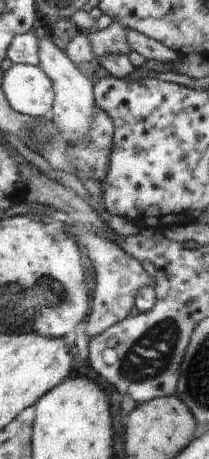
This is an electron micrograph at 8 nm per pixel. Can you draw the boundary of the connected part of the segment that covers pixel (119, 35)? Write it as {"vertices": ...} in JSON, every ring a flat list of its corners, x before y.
{"vertices":[[112,20,107,28,88,33,95,57,98,59,110,54,128,55,132,49,127,42,125,29,120,22]]}

